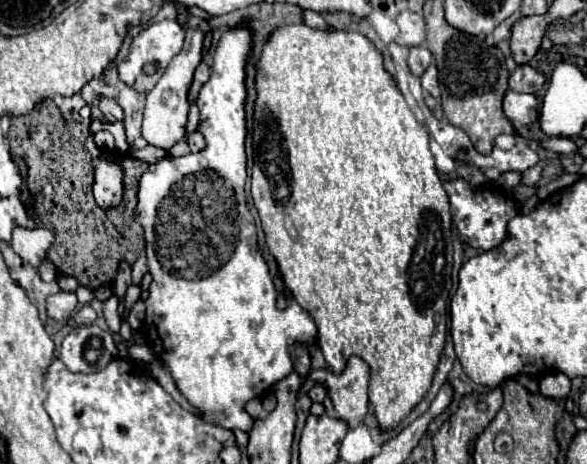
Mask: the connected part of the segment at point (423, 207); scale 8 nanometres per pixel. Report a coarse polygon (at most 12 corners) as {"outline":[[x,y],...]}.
{"outline":[[274,31],[252,199],[392,431],[446,343],[430,137],[360,33]]}

